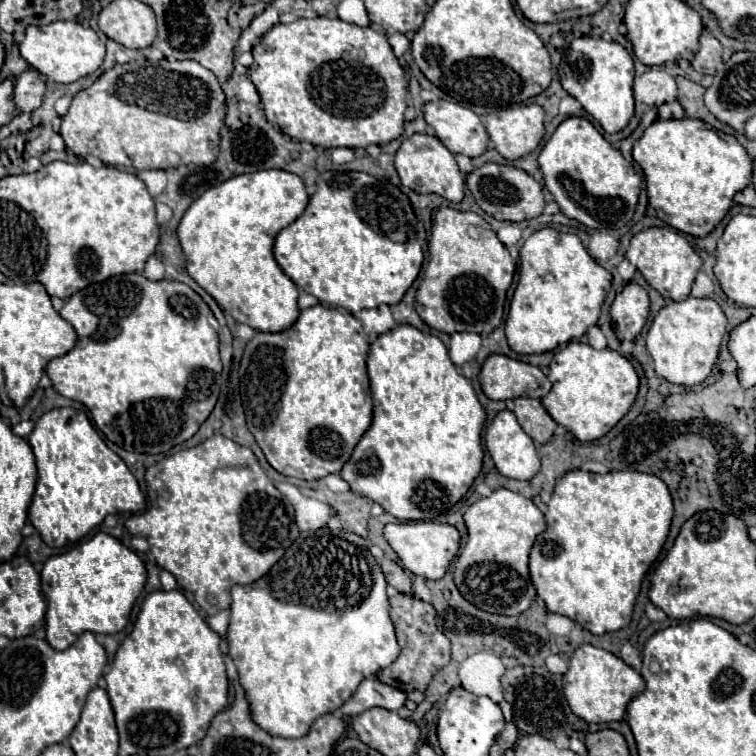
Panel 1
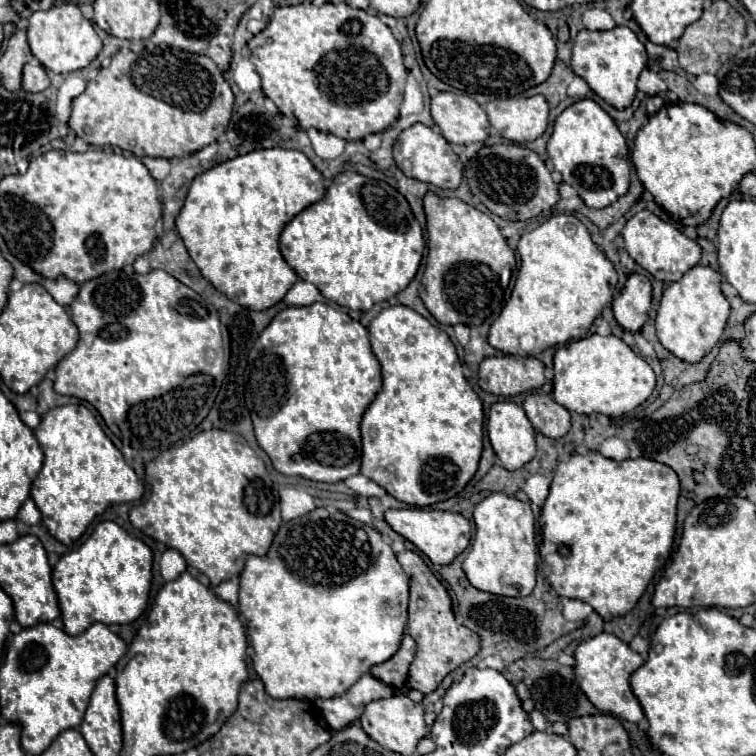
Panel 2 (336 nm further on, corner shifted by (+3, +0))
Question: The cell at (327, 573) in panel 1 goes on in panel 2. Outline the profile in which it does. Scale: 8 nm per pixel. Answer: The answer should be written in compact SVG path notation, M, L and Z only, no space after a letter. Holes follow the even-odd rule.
M317 508L301 518L283 522L283 526L279 528L279 532L275 534L275 540L269 548L269 552L259 558L259 556L249 556L245 562L245 568L241 572L241 584L239 584L239 616L245 620L247 626L247 636L251 640L251 648L253 648L253 670L257 672L257 676L263 680L265 684L265 692L269 692L269 696L273 696L275 700L317 700L317 698L339 698L343 696L363 674L369 672L371 666L381 664L385 660L389 660L401 642L403 636L403 628L407 624L407 614L401 608L399 600L409 600L409 578L403 572L403 568L399 566L391 546L387 542L383 542L381 534L377 530L373 530L367 524L361 524L349 516L345 516L339 510L327 510L327 508Z

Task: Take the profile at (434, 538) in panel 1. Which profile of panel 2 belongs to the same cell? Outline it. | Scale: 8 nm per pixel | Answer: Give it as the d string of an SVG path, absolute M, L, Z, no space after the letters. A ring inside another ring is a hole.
M405 508L405 510L387 510L385 512L387 524L415 544L435 566L449 564L457 554L461 554L471 542L471 526L469 520L461 514L451 514L443 510L421 510L421 508Z

